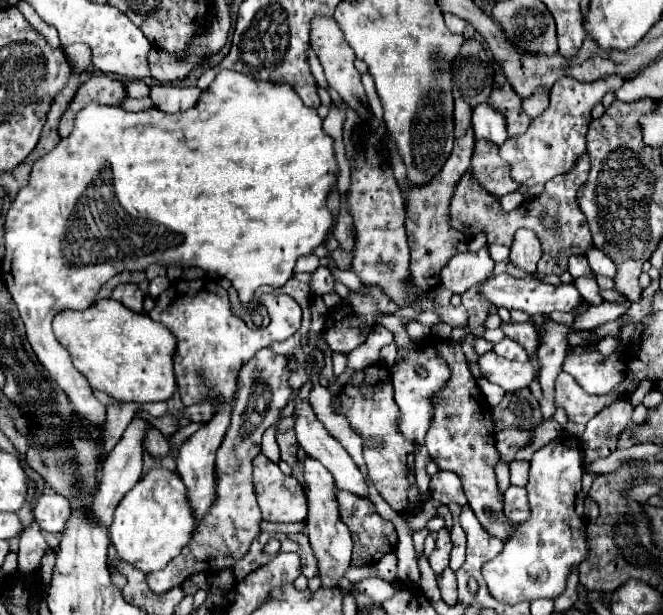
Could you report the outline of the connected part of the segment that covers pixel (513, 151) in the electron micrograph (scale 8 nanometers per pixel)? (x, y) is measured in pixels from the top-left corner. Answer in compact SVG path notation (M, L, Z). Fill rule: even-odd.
M562 76L550 90L550 106L538 118L532 120L530 128L522 136L508 138L500 146L500 158L510 164L510 176L522 186L546 184L558 174L568 172L582 152L586 152L586 128L590 124L590 110L604 98L606 92L618 90L622 86L620 76L610 76L606 80L596 80L594 84L578 82L570 76Z

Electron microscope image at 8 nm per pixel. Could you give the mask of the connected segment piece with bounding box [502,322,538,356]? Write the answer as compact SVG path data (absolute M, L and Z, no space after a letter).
M524 322L524 324L502 324L504 332L508 338L516 340L518 344L524 346L524 350L528 352L528 356L534 356L538 350L538 332L534 328L532 322Z

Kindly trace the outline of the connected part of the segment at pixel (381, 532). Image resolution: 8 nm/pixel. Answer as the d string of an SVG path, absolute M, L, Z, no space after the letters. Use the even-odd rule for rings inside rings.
M338 490L336 492L336 502L338 502L338 510L340 510L340 518L342 522L350 528L352 532L353 540L353 554L351 559L351 565L362 567L366 564L376 564L380 560L382 554L390 552L390 550L396 550L396 544L398 544L398 538L396 538L396 530L394 530L394 524L390 520L384 520L374 504L368 500L368 498L360 498L360 496L354 496L352 492L344 492L344 490Z

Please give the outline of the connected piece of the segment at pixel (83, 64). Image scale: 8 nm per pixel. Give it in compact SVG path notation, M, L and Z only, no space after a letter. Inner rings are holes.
M70 44L70 46L64 48L64 52L70 58L70 62L74 64L74 76L90 66L90 58L92 58L90 46L86 46L86 44Z

